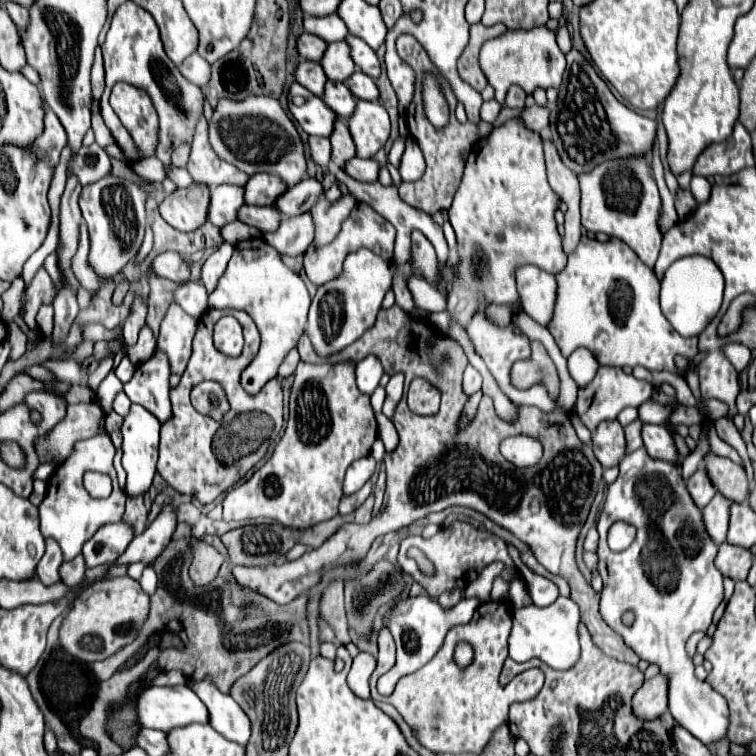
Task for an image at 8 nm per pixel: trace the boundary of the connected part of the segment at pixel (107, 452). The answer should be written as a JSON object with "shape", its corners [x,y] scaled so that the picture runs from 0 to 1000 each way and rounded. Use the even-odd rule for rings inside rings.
{"shape":[[[127,575],[108,586],[103,586],[95,597],[95,602],[74,620],[74,626],[63,634],[63,649],[58,663],[53,665],[53,702],[58,710],[71,710],[85,731],[85,739],[93,742],[101,734],[106,734],[108,718],[119,713],[135,694],[140,692],[156,692],[164,681],[164,663],[167,652],[156,644],[153,623],[148,615],[151,607],[151,589],[143,575]],[[114,623],[140,626],[148,634],[148,652],[140,660],[124,660],[116,655],[116,649],[108,642],[108,628]]]}

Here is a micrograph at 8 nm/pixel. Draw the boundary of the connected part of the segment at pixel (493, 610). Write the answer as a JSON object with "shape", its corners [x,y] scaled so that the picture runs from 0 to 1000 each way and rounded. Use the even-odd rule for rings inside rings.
{"shape":[[[643,795],[635,800],[616,827],[598,829],[579,864],[571,869],[569,877],[556,882],[556,888],[534,893],[521,917],[516,922],[505,922],[497,914],[500,893],[511,885],[519,885],[524,877],[524,856],[516,835],[500,835],[500,869],[497,885],[489,896],[492,925],[516,930],[532,946],[532,951],[548,967],[553,983],[574,996],[627,996],[632,999],[638,988],[648,980],[648,972],[672,954],[672,935],[680,927],[698,927],[709,922],[717,911],[720,893],[714,885],[698,885],[680,896],[669,909],[659,903],[664,880],[672,869],[672,840],[675,840],[675,798],[669,795]],[[669,800],[669,808],[667,808]],[[616,848],[627,858],[627,872],[619,882],[608,885],[601,874],[601,856]]]}

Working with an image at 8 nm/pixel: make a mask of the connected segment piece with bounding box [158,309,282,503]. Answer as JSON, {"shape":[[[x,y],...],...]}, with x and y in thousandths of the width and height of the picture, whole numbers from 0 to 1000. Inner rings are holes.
{"shape":[[[275,409],[270,411],[270,417],[265,419],[262,425],[262,438],[257,443],[257,454],[254,454],[254,472],[249,478],[249,485],[246,491],[241,493],[241,501],[238,507],[225,517],[225,533],[228,533],[228,552],[222,557],[214,560],[214,573],[212,573],[212,607],[209,607],[209,626],[214,628],[214,634],[228,642],[233,649],[238,652],[246,652],[246,655],[254,655],[259,657],[265,665],[278,665],[283,663],[291,652],[296,652],[299,647],[304,647],[307,642],[312,642],[354,597],[354,591],[368,581],[370,575],[370,567],[373,567],[373,512],[368,507],[368,501],[360,501],[365,504],[362,512],[349,512],[341,522],[328,522],[320,509],[317,509],[317,493],[325,488],[325,480],[331,480],[339,467],[341,467],[341,459],[344,459],[344,440],[336,430],[336,425],[323,414],[323,411],[312,411],[312,409]],[[296,417],[307,417],[315,422],[315,427],[320,430],[323,435],[323,464],[317,472],[307,475],[307,472],[299,472],[294,470],[291,464],[283,462],[280,456],[280,435],[286,430],[286,425]],[[265,504],[288,504],[302,528],[304,528],[304,544],[296,549],[296,554],[288,560],[278,552],[267,552],[251,533],[251,517],[257,509],[262,509]],[[336,599],[336,610],[315,610],[317,604],[323,602],[331,602]]]}

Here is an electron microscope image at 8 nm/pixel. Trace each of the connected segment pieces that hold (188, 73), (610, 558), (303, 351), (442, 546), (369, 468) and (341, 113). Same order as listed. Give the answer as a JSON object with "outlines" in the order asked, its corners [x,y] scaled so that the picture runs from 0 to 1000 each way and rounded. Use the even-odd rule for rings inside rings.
{"outlines":[[[[254,70],[251,75],[246,75],[246,78],[235,86],[235,91],[238,91],[238,97],[241,97],[249,107],[254,107],[254,110],[262,112],[262,115],[270,115],[270,112],[275,110],[275,104],[278,104],[278,86],[275,86],[262,70]]],[[[841,594],[841,597],[831,599],[828,607],[823,607],[817,620],[820,620],[817,634],[812,639],[807,639],[802,647],[802,663],[799,663],[794,689],[791,689],[794,713],[791,713],[788,731],[791,731],[791,755],[799,769],[796,782],[794,782],[794,813],[804,824],[804,829],[810,829],[815,837],[820,837],[825,851],[833,858],[839,858],[839,864],[847,872],[873,882],[873,893],[884,896],[884,940],[886,940],[886,946],[907,967],[913,967],[921,978],[939,985],[939,983],[960,975],[963,935],[960,935],[960,927],[955,927],[955,922],[939,906],[918,898],[918,880],[910,877],[910,864],[907,864],[905,853],[907,853],[907,845],[918,835],[934,835],[939,829],[942,811],[955,795],[955,766],[958,763],[944,750],[944,734],[950,726],[944,718],[939,718],[939,710],[934,708],[934,702],[929,697],[929,679],[923,671],[918,671],[918,663],[913,660],[907,642],[899,631],[899,623],[889,612],[862,607],[860,602],[854,602],[852,594]],[[812,689],[828,689],[841,697],[839,718],[828,729],[820,729],[820,731],[807,729],[807,724],[802,721],[802,708]],[[889,718],[892,721],[897,718],[897,721],[886,729]],[[878,737],[884,737],[884,745],[878,747],[878,753],[868,753],[868,747],[862,750],[862,745],[876,742]],[[831,806],[836,806],[841,811],[841,821],[833,829],[820,824],[820,813]]],[[[402,438],[399,446],[394,448],[394,467],[397,467],[399,478],[410,478],[410,480],[421,480],[421,478],[423,478],[423,472],[418,470],[418,464],[415,464],[415,459],[413,459],[405,438]]],[[[608,689],[598,692],[593,700],[577,705],[577,708],[569,710],[569,713],[561,713],[561,710],[537,710],[537,713],[532,716],[529,731],[526,731],[526,745],[529,745],[532,755],[540,758],[540,761],[545,761],[548,769],[556,771],[571,790],[579,790],[585,782],[601,779],[601,774],[608,774],[608,771],[616,774],[616,771],[627,769],[627,766],[635,761],[635,755],[638,755],[648,742],[664,742],[664,745],[669,747],[669,753],[664,755],[664,763],[667,763],[669,769],[675,769],[675,763],[680,761],[683,753],[680,753],[680,742],[675,739],[675,734],[672,734],[672,729],[669,729],[669,718],[667,718],[661,710],[656,710],[653,705],[648,705],[648,702],[630,700],[630,697],[624,697],[624,694],[619,694],[619,692],[608,692]],[[542,724],[553,724],[553,726],[574,745],[574,750],[577,750],[577,758],[574,758],[574,761],[558,758],[558,755],[550,750],[550,742],[542,739],[542,737],[537,737],[537,729],[540,729]]],[[[492,602],[468,610],[468,612],[460,618],[460,623],[458,623],[455,652],[458,652],[458,655],[471,652],[471,649],[495,628],[495,618],[497,618],[497,610],[495,610]]],[[[431,107],[426,134],[429,134],[450,157],[460,157],[460,155],[468,149],[468,142],[471,142],[468,126],[463,126],[463,118],[460,118],[455,110],[437,110],[437,107]]]]}

